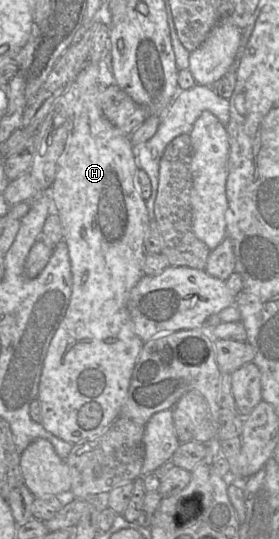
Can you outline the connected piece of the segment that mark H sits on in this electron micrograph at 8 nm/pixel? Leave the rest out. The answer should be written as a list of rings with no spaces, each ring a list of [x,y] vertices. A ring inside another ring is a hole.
[[[101,86],[88,88],[76,105],[73,130],[58,161],[48,195],[59,216],[72,272],[72,292],[43,365],[37,400],[43,428],[70,444],[103,434],[119,417],[127,398],[133,370],[144,342],[134,333],[128,311],[133,287],[143,276],[144,236],[151,223],[146,201],[135,186],[139,168],[129,136],[105,117],[99,104]]]

